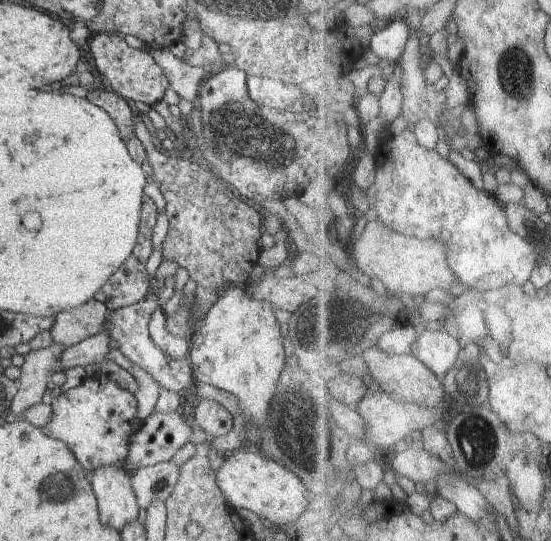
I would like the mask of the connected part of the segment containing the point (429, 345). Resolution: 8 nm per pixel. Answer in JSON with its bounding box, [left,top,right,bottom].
[414,332,460,374]

